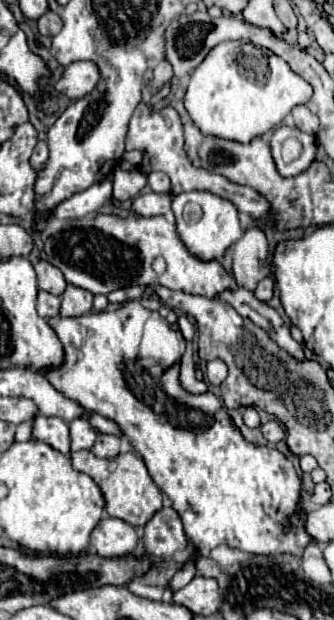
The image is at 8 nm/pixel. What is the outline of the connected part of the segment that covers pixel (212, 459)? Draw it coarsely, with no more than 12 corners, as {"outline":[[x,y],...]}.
{"outline":[[150,310],[50,320],[50,384],[120,424],[198,556],[302,556],[302,480],[178,362]]}

